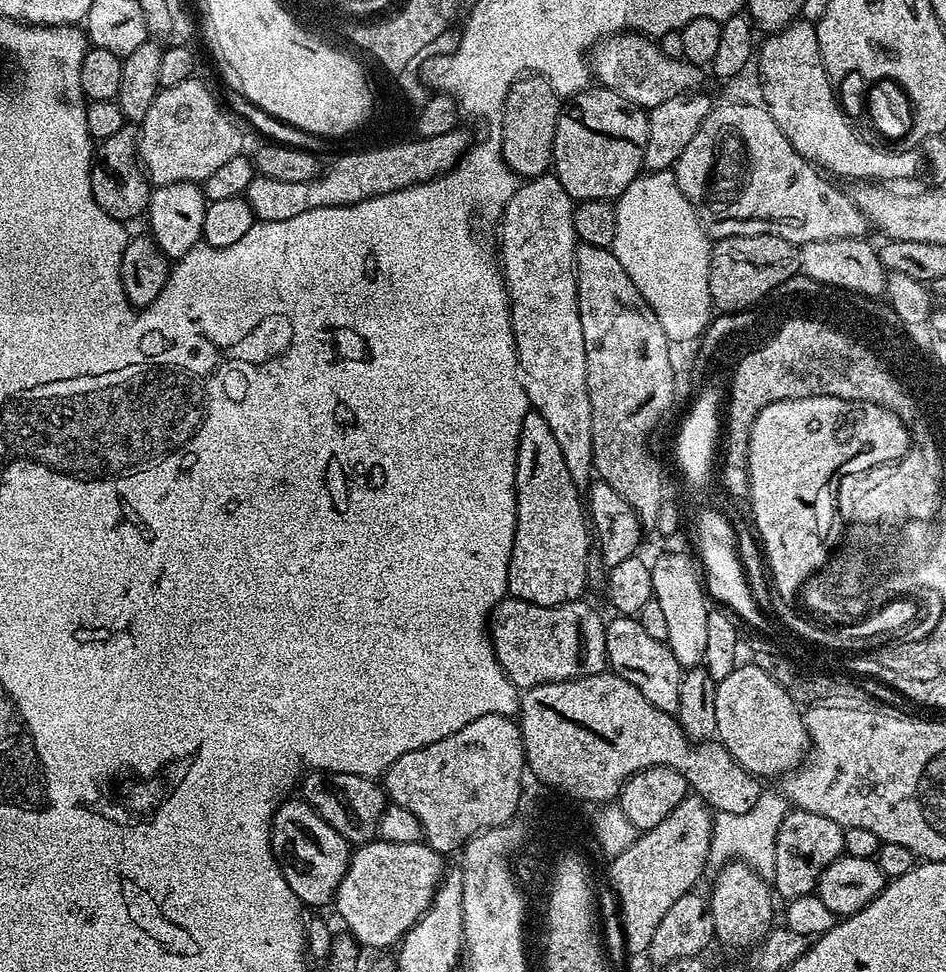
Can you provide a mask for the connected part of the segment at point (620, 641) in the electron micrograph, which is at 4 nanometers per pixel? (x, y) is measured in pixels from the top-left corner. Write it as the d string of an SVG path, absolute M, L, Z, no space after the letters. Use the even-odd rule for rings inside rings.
M617 615L615 619L609 619L606 624L608 668L616 676L621 676L623 680L630 682L630 686L638 686L638 691L649 702L654 702L658 710L675 714L678 710L681 664L665 641L646 634L646 629L640 625L637 617Z

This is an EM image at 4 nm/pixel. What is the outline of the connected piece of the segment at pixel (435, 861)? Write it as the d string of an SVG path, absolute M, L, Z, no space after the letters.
M373 840L361 843L353 851L346 878L339 884L334 901L347 933L365 949L393 947L399 943L431 906L446 868L445 857L426 842Z

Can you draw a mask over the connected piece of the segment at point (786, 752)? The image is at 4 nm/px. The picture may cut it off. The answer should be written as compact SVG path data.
M717 683L714 694L714 718L719 743L741 766L757 778L783 777L804 763L809 751L808 731L804 718L772 718L768 706L734 704L734 688L724 688Z

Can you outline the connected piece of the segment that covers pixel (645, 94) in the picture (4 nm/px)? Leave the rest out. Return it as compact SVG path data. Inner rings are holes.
M618 32L614 36L606 36L590 52L590 72L597 85L609 88L620 96L625 96L631 104L638 108L651 110L662 102L666 102L675 96L683 96L685 92L694 92L701 87L701 69L695 64L689 64L687 60L674 60L666 58L662 54L659 43L649 38L643 32Z

